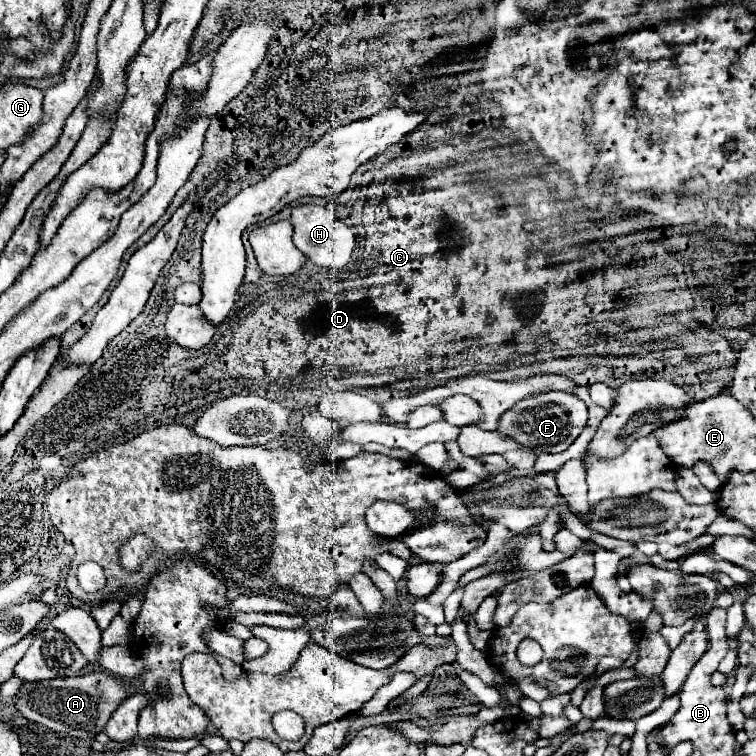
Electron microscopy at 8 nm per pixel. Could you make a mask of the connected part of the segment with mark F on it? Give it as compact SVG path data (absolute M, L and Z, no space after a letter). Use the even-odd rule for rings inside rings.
M550 391L550 393L534 395L534 397L528 397L528 399L530 401L550 401L550 405L534 407L534 409L522 409L522 411L510 409L500 417L498 429L496 429L498 433L512 437L512 441L516 441L518 445L538 449L538 451L544 451L544 453L560 453L564 449L568 449L568 445L586 427L588 411L586 411L586 405L576 395L562 393L562 391Z

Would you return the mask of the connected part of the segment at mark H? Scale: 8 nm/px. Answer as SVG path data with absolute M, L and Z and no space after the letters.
M320 205L294 207L290 221L294 225L294 245L306 255L308 261L312 261L318 267L332 267L332 269L342 269L350 263L356 237L352 229L346 227L330 209Z

